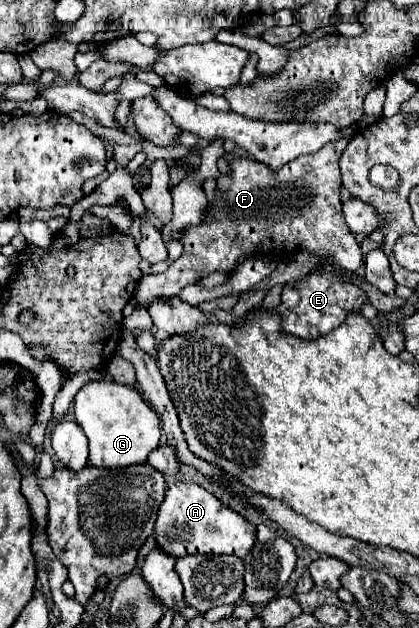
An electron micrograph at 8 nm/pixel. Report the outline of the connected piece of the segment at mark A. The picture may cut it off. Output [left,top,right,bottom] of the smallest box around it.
[154,481,256,557]

